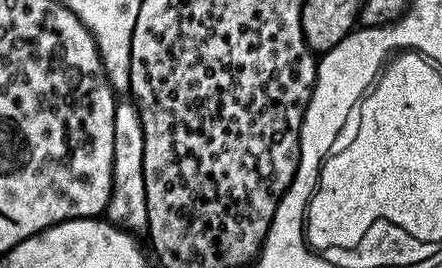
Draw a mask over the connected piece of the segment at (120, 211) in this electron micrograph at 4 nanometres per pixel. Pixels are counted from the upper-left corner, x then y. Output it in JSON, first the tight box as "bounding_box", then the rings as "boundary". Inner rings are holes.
{"bounding_box":[105,101,148,232],"boundary":[[[119,101],[112,116],[112,192],[106,205],[105,217],[123,230],[140,232],[148,224],[148,195],[144,193],[144,124],[140,124],[140,112],[133,101]]]}

